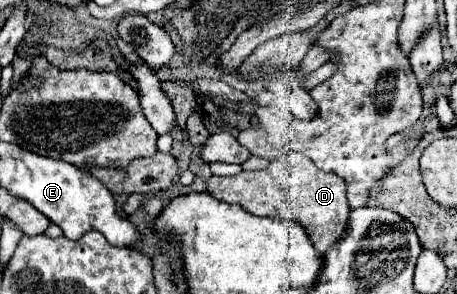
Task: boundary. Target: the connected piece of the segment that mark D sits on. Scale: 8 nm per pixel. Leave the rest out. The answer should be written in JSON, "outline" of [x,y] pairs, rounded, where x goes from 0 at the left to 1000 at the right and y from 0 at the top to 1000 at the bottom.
{"outline":[[[628,520],[589,554],[571,582],[527,582],[510,602],[462,602],[453,650],[497,690],[519,690],[554,731],[611,738],[624,752],[650,752],[667,772],[685,837],[705,871],[746,806],[755,782],[764,697],[755,677],[755,616],[729,588],[698,582],[659,520]]]}

